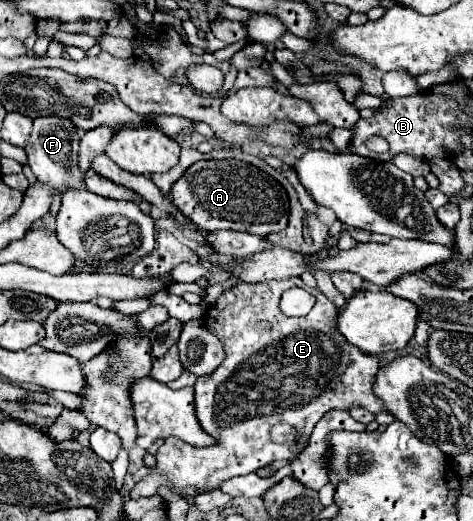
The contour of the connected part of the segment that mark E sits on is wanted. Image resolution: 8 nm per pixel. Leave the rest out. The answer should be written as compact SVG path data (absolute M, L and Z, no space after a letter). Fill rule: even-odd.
M301 278L291 280L279 280L269 284L247 284L239 282L233 288L227 288L221 292L221 296L211 304L203 314L203 324L207 330L211 330L225 348L225 360L223 364L211 374L203 376L195 382L195 416L201 424L201 428L215 438L215 444L195 448L181 438L169 436L161 448L157 450L155 458L157 464L149 470L145 478L141 478L131 490L129 498L151 498L157 496L157 490L161 486L167 486L171 492L179 494L185 500L195 498L201 492L209 492L219 488L225 480L233 476L251 474L257 468L269 466L275 460L293 460L301 452L301 444L297 446L279 446L269 440L269 428L279 422L287 422L293 428L297 428L303 434L303 444L307 444L315 424L331 410L345 410L351 408L363 408L371 414L383 412L383 400L373 392L375 376L381 368L379 356L371 356L349 344L343 334L335 328L337 308L335 304L317 288L309 288ZM299 286L311 292L317 298L317 304L309 312L309 316L303 318L289 318L279 310L279 298L285 290ZM261 322L271 324L269 332L257 330Z

